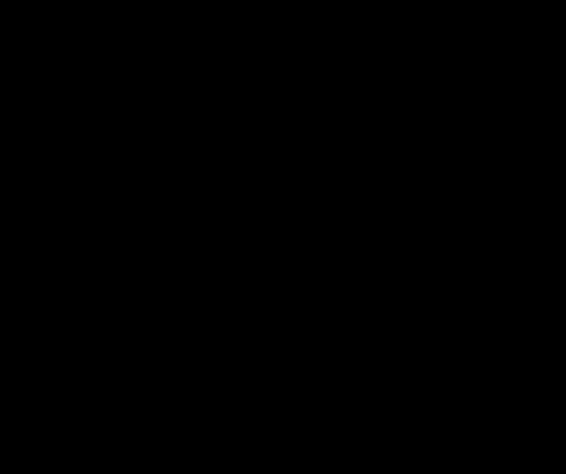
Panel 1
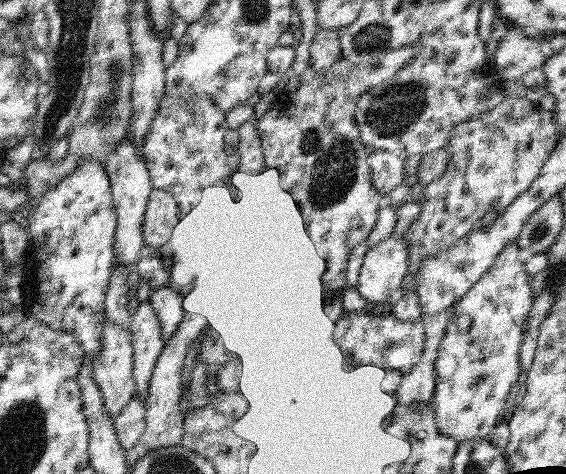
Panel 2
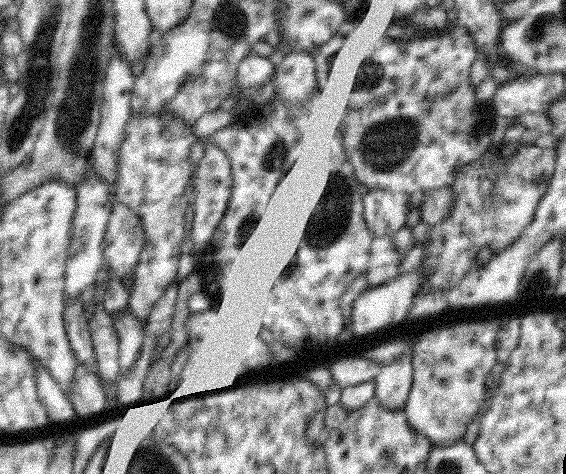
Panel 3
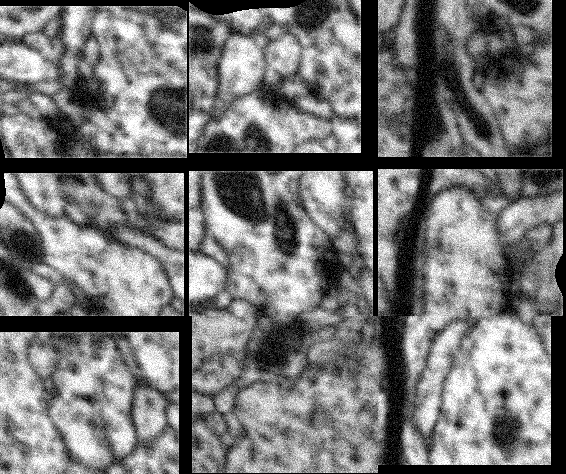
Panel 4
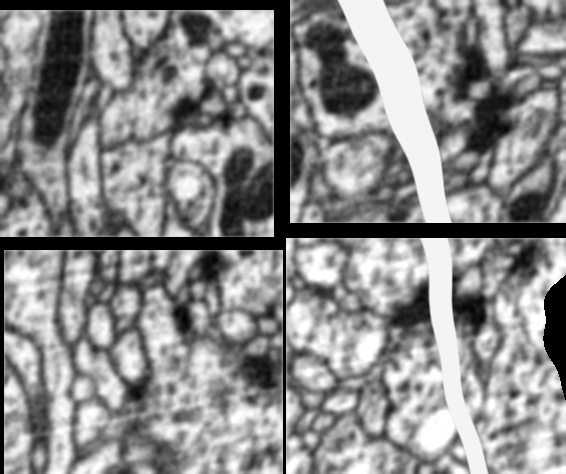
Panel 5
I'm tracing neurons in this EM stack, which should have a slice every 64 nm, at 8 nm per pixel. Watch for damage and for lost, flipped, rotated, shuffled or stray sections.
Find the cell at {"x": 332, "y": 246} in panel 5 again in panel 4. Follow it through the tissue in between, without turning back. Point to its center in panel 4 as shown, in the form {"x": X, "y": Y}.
{"x": 194, "y": 277}

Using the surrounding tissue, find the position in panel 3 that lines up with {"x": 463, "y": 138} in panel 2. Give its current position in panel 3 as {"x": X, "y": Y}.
{"x": 454, "y": 176}

